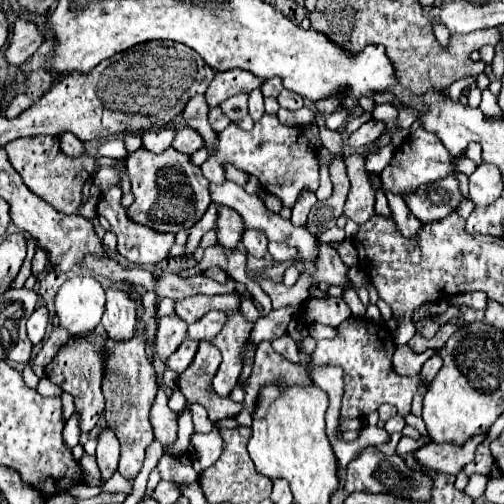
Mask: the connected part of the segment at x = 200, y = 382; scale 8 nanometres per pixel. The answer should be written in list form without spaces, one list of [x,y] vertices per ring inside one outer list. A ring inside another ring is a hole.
[[[200,341],[194,361],[178,381],[180,391],[186,395],[186,401],[204,405],[210,419],[236,417],[242,409],[242,403],[234,405],[232,401],[218,397],[212,389],[212,377],[216,375],[220,361],[220,349],[210,345],[210,341]]]

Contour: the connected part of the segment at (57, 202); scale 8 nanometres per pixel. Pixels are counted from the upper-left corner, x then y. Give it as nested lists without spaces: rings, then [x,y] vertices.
[[[38,135],[38,137],[22,137],[16,141],[10,141],[4,151],[8,153],[8,159],[12,167],[20,173],[24,185],[36,193],[40,199],[50,203],[56,211],[66,215],[84,215],[86,219],[96,217],[96,201],[98,197],[88,197],[84,201],[84,183],[94,171],[94,159],[90,155],[82,157],[68,157],[56,137]]]

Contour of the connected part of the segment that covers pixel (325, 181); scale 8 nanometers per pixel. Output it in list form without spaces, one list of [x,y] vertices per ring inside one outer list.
[[[320,167],[320,187],[316,189],[316,197],[322,201],[322,199],[328,199],[330,195],[332,195],[332,183],[328,177],[328,169]]]

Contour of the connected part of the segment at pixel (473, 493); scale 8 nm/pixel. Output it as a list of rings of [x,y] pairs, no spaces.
[[[470,475],[470,483],[466,487],[466,495],[472,499],[478,499],[484,495],[484,485],[488,485],[488,475]]]

